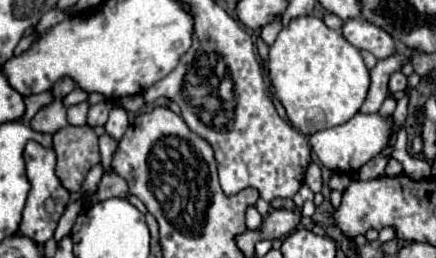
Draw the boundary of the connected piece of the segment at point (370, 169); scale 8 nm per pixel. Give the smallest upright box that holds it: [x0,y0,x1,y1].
[355,130,397,180]

